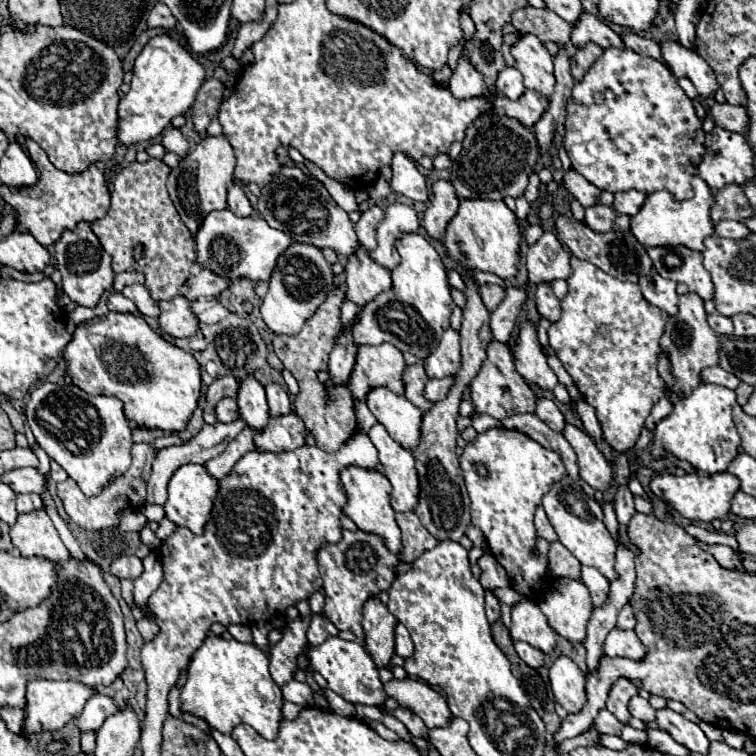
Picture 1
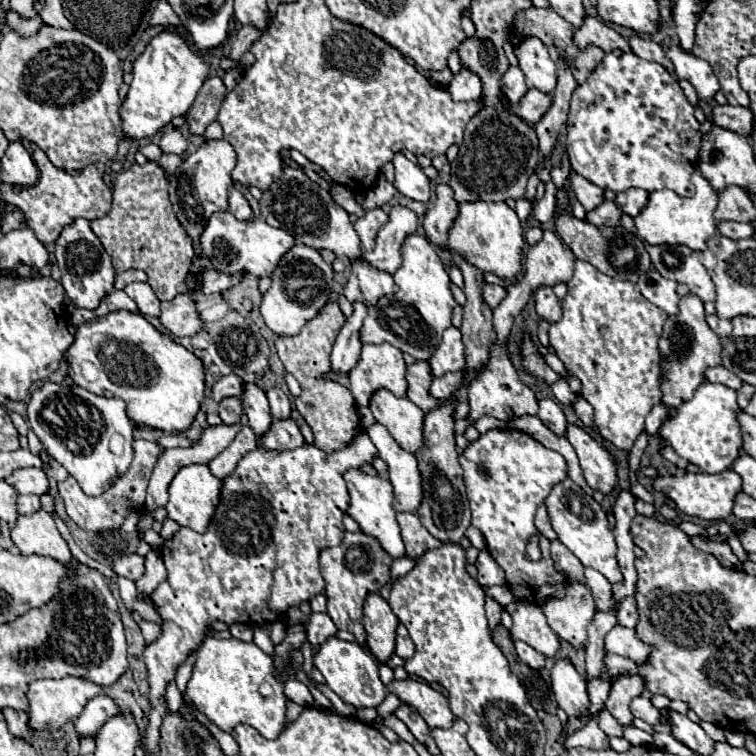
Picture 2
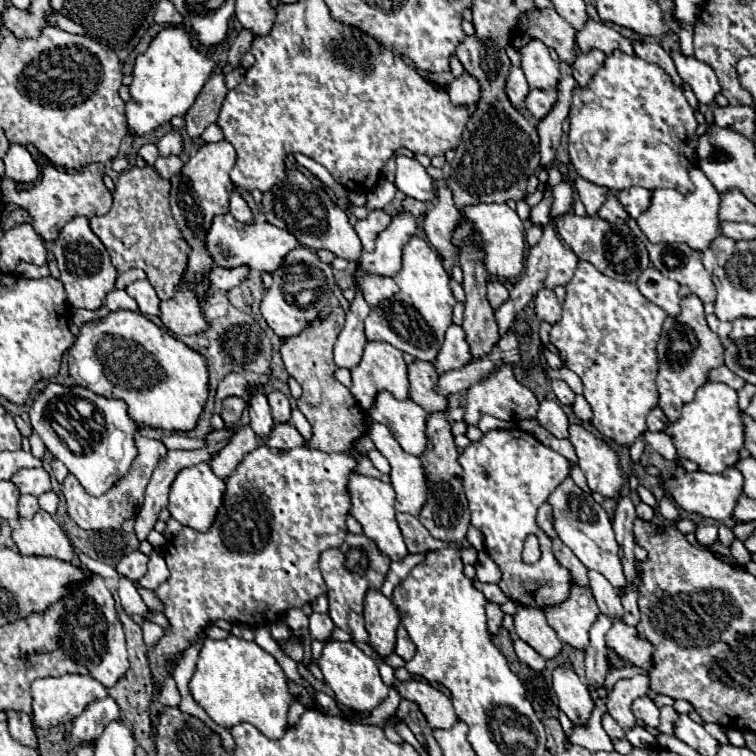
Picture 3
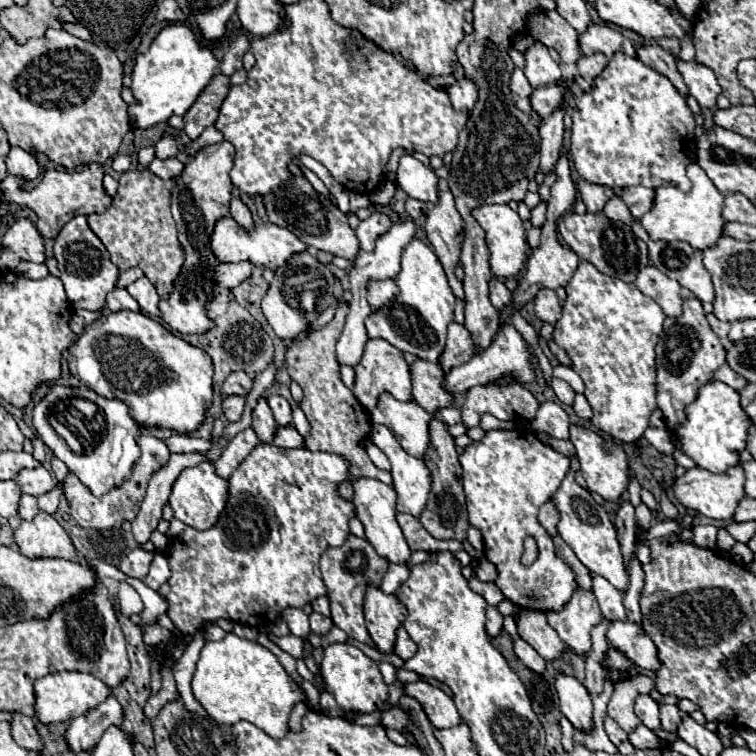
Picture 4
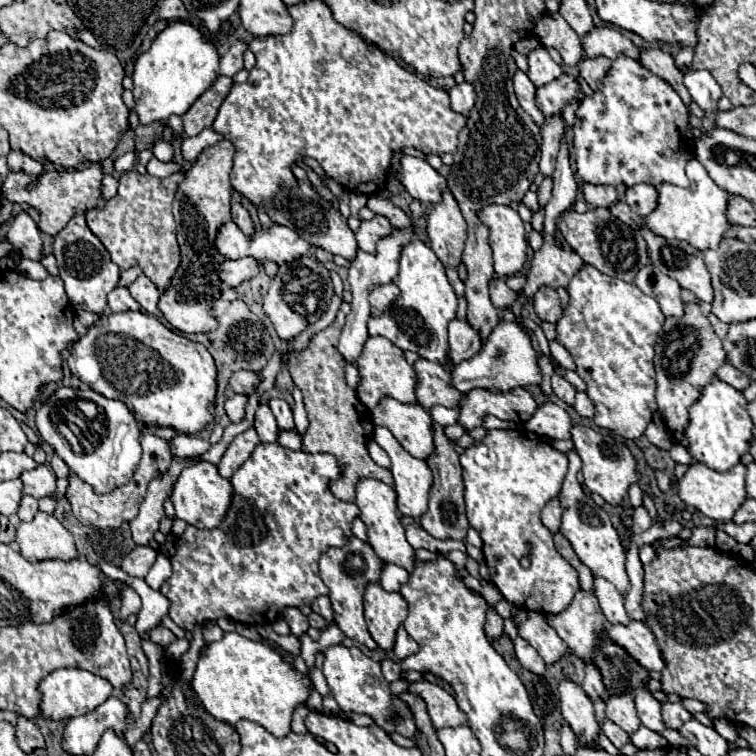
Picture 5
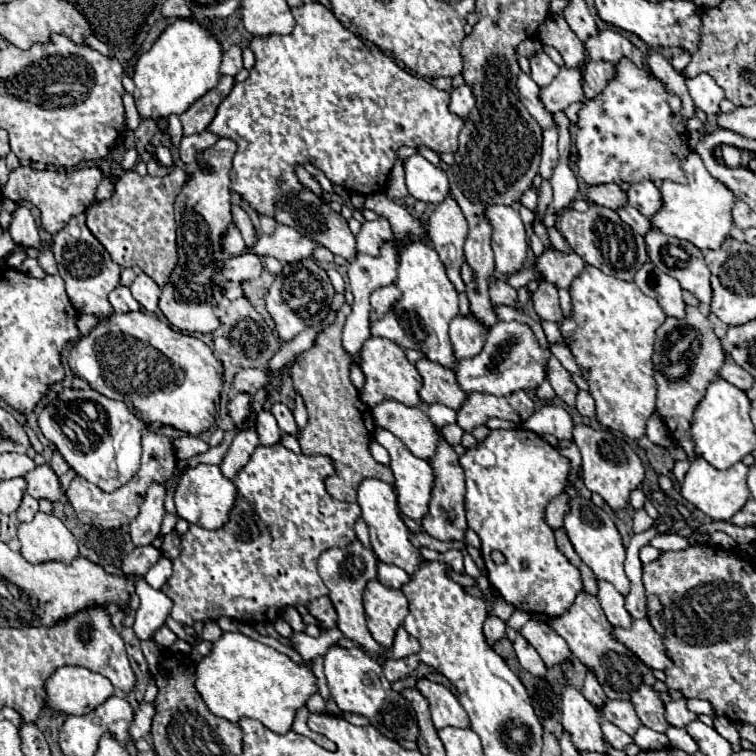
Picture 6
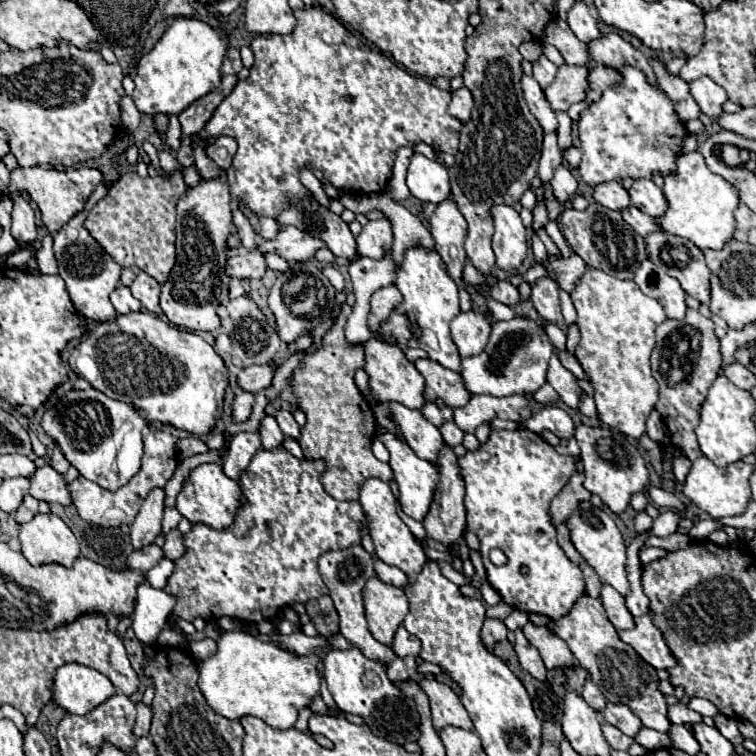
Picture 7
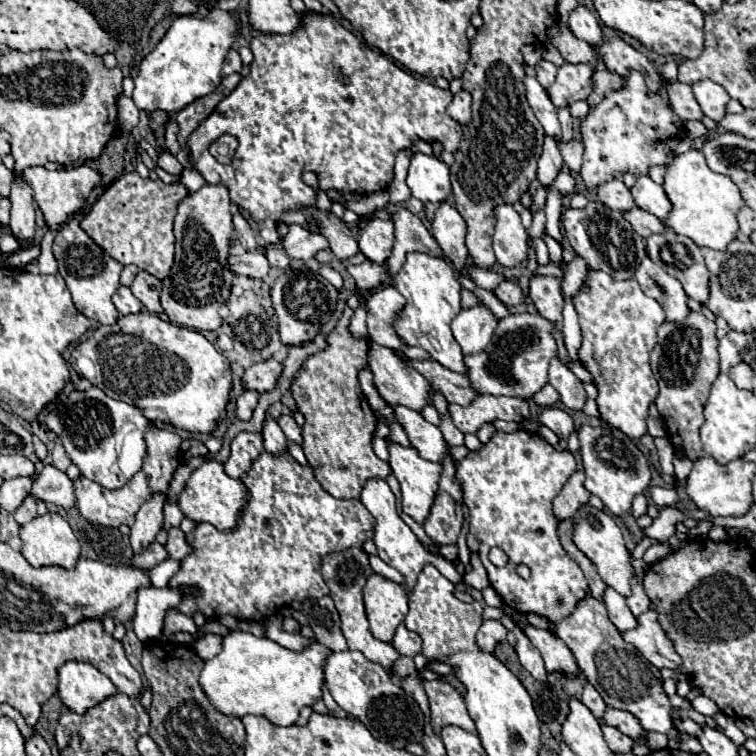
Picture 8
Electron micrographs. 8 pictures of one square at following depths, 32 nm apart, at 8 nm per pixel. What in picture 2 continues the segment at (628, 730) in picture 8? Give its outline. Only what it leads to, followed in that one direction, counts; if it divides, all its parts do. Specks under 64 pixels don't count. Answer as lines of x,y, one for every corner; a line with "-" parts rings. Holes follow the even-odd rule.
630,676
630,678
618,678
612,684
610,696
606,700
606,710
626,728
632,726
632,712
630,702
632,698
640,696
644,692
644,678
642,676

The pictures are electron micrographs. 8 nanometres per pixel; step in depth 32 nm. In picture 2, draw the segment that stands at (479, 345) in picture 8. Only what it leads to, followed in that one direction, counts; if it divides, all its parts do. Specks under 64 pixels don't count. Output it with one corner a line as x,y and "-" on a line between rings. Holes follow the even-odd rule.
450,326
444,332
442,344
432,356
430,366
432,366
434,376
444,376
446,372
456,372
466,366
466,354
464,354
464,342
462,342
460,328

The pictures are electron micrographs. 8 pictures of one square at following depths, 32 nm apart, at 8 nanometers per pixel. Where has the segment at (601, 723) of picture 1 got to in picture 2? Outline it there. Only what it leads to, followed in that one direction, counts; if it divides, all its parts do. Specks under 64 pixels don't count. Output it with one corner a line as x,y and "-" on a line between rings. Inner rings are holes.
602,710
600,712
600,728
608,734
608,736
622,736
622,726
614,720
614,716
610,716
610,712

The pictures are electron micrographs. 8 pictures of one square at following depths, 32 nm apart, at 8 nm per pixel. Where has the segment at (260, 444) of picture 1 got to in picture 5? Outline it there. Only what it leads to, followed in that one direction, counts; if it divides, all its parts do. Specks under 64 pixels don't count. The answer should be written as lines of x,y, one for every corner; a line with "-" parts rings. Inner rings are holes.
280,432
278,436
278,444
284,448
292,448
292,450
300,450
300,434
298,432

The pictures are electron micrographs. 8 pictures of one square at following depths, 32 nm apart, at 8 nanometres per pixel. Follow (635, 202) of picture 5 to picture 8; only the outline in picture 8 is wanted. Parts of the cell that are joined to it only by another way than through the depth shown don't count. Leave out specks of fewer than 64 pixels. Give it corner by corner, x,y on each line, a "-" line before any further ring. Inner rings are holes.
638,176
634,188
632,188
632,196
638,208
658,216
658,218
666,218
672,210
672,202
668,200
664,186
652,182
648,176

